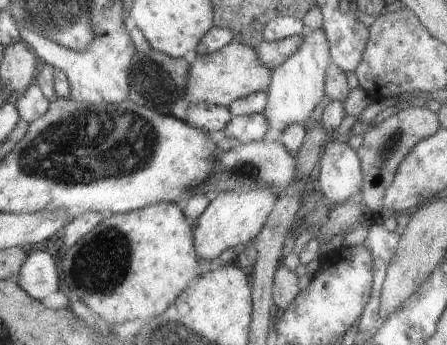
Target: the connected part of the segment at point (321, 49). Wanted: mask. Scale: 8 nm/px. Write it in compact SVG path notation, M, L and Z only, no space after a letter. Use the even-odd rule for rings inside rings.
M303 27L299 35L301 35L301 43L297 51L291 53L287 61L283 61L271 71L271 83L267 85L267 105L263 109L263 115L269 123L269 129L275 131L283 131L287 125L295 125L295 123L303 125L305 121L309 121L311 111L325 95L325 75L331 65L325 31Z

